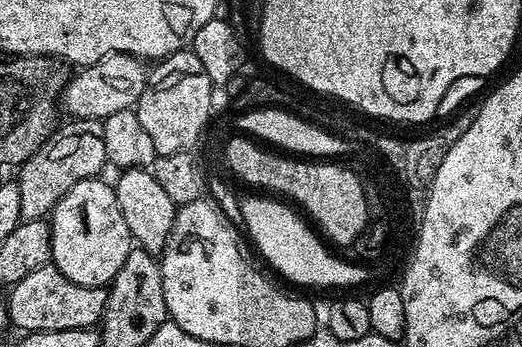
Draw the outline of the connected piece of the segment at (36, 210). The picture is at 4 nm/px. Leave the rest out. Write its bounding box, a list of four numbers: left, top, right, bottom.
[17,118,108,222]

